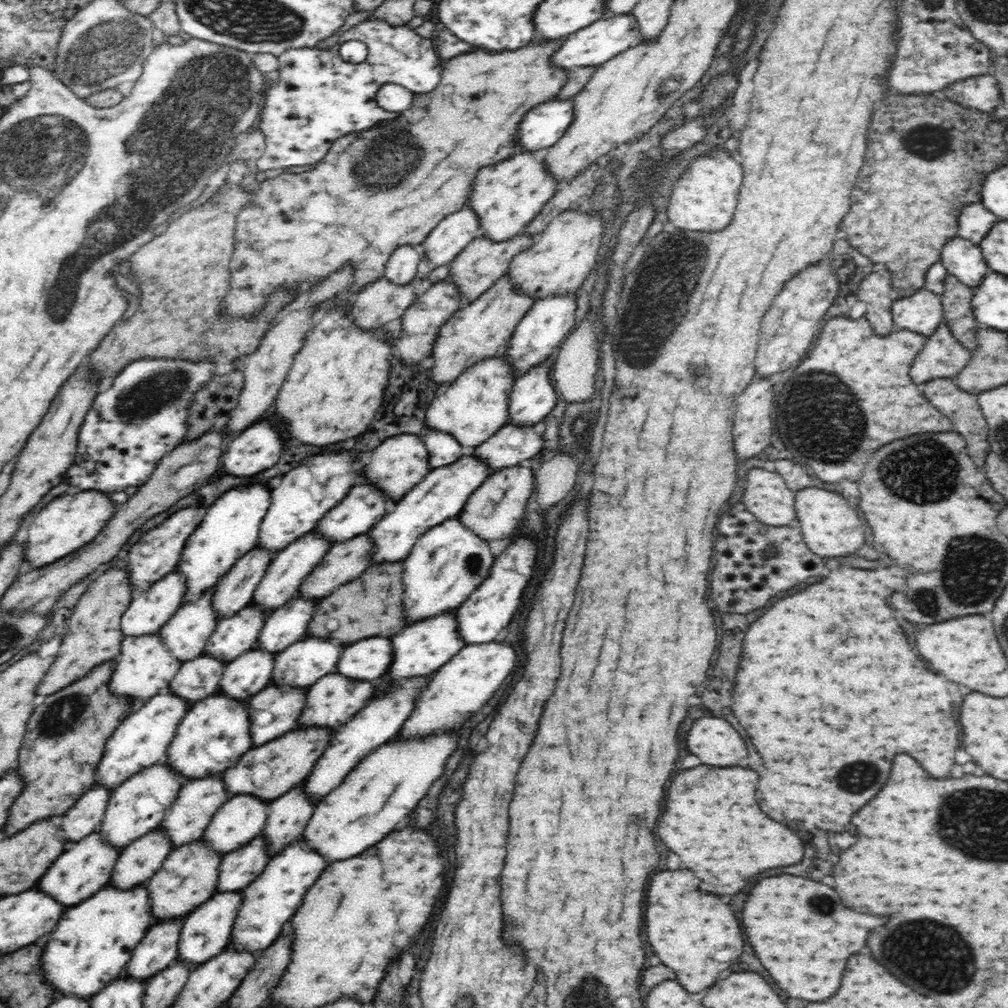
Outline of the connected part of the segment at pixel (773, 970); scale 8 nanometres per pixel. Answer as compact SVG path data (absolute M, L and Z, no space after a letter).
M788 874L760 880L742 910L744 932L762 966L786 994L810 1002L822 1002L838 990L848 956L866 946L868 932L886 920L842 906L826 884Z

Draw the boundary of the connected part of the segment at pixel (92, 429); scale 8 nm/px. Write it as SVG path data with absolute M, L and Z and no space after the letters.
M138 360L126 366L114 380L110 390L98 392L86 414L76 444L76 454L72 466L66 470L62 483L82 490L120 492L128 486L142 486L154 472L156 465L183 442L188 423L188 407L194 393L214 375L222 371L211 360Z

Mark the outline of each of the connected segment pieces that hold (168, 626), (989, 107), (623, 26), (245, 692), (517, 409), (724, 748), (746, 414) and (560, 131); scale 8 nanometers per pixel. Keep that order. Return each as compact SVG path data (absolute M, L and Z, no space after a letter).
M216 588L208 590L195 602L182 605L158 632L163 645L180 663L203 654L205 644L220 620L212 605L214 590Z
M991 73L966 78L943 89L946 99L982 113L990 114L998 105L1003 104L998 82Z
M614 14L602 19L596 20L564 38L560 50L556 50L553 56L554 67L570 71L574 67L580 66L598 66L605 64L608 60L618 54L629 50L630 47L636 47L641 43L639 39L639 24L636 17L631 14Z
M255 647L248 650L226 665L218 692L236 701L248 702L270 684L274 662L276 655L271 652Z
M554 356L517 377L509 392L509 424L535 426L552 412L558 394L551 380Z
M700 718L692 724L686 746L698 754L702 764L736 766L746 758L746 746L740 734L722 718Z
M754 380L738 396L734 418L734 446L740 460L752 458L770 444L774 386L770 380Z
M552 98L549 102L536 106L522 118L517 130L519 150L536 152L550 148L566 132L574 119L574 102Z

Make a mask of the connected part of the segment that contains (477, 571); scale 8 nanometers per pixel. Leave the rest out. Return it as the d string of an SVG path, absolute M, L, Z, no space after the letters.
M454 517L422 534L403 562L403 604L405 619L410 625L456 610L467 602L470 594L486 580L495 560L490 552L489 542L474 535Z

